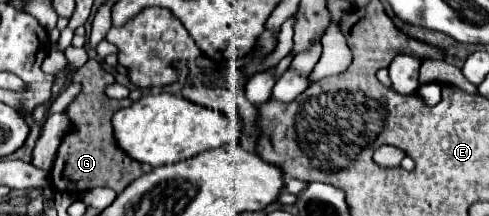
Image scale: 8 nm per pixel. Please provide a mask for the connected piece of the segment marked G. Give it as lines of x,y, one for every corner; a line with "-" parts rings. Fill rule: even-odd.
87,60
73,76
73,84
81,84
81,92
73,98
73,102
65,108
65,114
69,116
71,130
61,138
57,158
53,162
53,168
49,172
49,182
55,192
69,192
69,194
81,194
91,188
111,188
117,194
135,178
147,174
151,166
135,162
127,158
115,142
111,140
111,116
129,106
131,100
111,100
105,96
105,86
113,84
115,78
109,74
99,60

